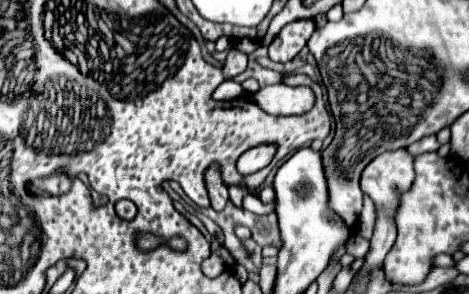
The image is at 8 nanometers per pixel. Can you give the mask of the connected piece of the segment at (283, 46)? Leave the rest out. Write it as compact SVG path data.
M296 20L286 24L280 34L268 46L268 56L274 62L288 62L292 60L308 42L312 32L316 30L314 20Z

